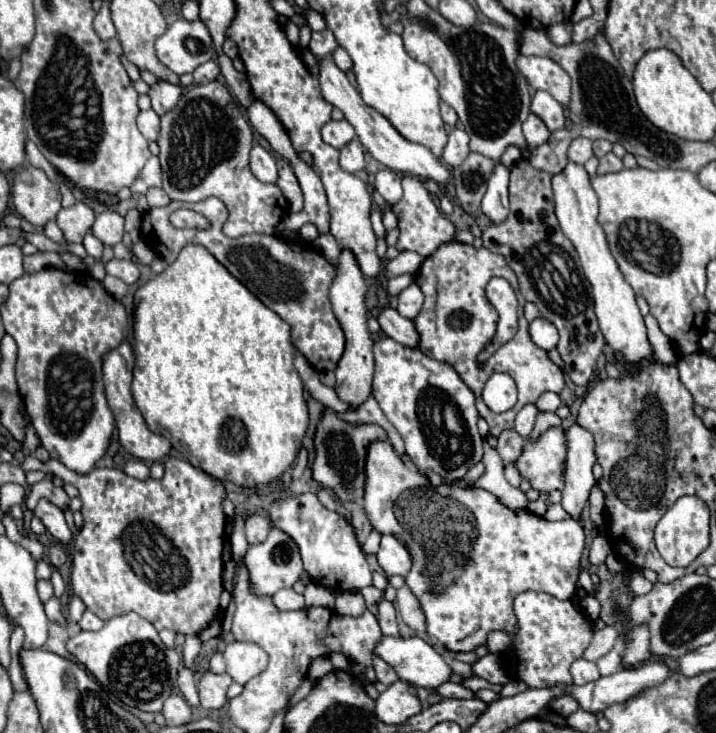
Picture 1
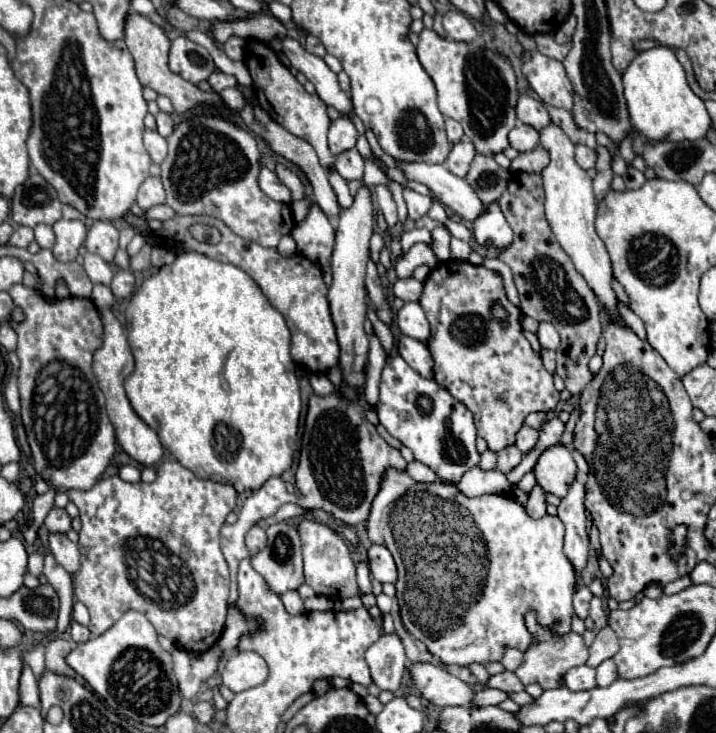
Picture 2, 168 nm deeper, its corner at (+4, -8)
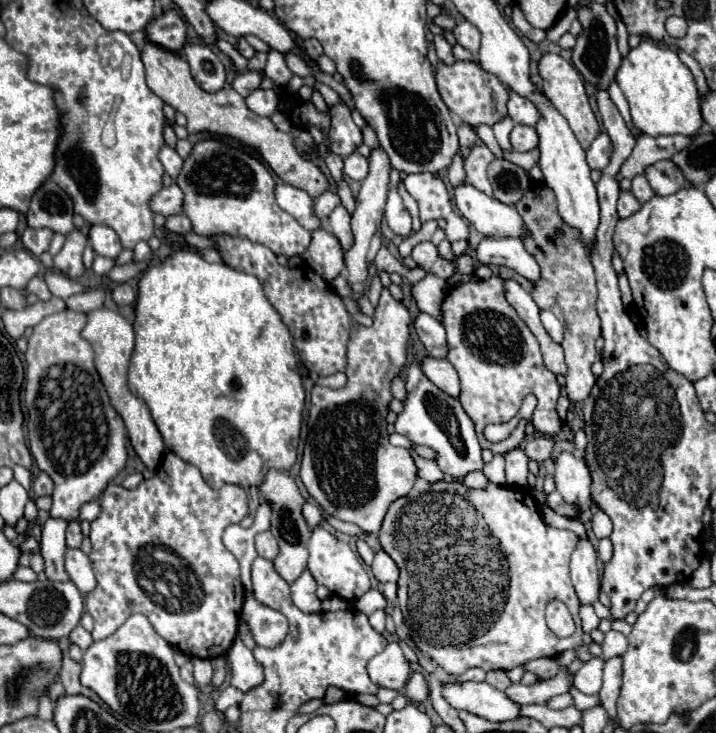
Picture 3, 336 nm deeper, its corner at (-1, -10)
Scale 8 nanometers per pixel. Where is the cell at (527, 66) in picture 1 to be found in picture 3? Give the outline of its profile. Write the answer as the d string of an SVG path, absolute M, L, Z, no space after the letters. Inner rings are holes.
M544 53L542 59L538 61L538 73L542 77L542 91L544 95L550 99L550 103L566 117L566 121L570 123L570 129L574 131L578 143L588 149L590 143L596 139L596 135L600 133L600 125L592 113L590 101L588 101L588 93L584 89L584 81L580 77L580 73L576 71L576 67L572 67L570 61L566 61L560 55L554 53Z

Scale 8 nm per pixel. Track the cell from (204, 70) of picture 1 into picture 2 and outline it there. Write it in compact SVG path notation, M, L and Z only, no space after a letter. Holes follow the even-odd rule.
M213 73L209 77L209 83L211 83L211 89L213 91L223 91L227 87L235 87L239 81L233 77L233 75L225 75L225 73Z

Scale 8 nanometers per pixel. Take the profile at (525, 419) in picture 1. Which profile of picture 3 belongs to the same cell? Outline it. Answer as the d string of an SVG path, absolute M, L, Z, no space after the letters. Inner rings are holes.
M534 437L530 441L526 441L526 447L524 447L524 453L534 459L534 461L544 461L548 457L552 457L552 447L554 447L554 441L550 437Z

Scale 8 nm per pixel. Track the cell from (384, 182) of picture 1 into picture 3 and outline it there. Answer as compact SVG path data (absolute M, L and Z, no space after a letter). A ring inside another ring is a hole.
M390 189L388 193L388 201L386 201L386 213L384 213L390 229L396 233L396 235L410 235L412 233L412 221L410 221L410 215L398 195L396 189Z

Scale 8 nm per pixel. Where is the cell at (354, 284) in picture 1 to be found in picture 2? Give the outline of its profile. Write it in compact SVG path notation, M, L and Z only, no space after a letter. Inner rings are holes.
M367 185L359 187L355 193L355 201L351 207L341 211L335 249L331 257L333 267L333 285L329 289L329 305L333 313L333 323L337 327L337 339L341 347L341 371L343 381L351 387L365 385L365 365L369 357L369 337L363 331L365 311L367 311L367 291L365 291L365 267L369 261L369 241L373 235L373 221L375 221L375 207L371 199L371 191Z

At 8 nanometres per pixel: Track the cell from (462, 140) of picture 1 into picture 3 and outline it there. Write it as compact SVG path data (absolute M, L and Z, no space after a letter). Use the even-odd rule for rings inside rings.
M484 143L474 145L470 149L470 153L466 155L466 159L464 159L466 181L472 183L476 189L484 191L486 195L492 195L492 185L488 183L488 177L486 177L486 167L492 159L494 159L494 155Z

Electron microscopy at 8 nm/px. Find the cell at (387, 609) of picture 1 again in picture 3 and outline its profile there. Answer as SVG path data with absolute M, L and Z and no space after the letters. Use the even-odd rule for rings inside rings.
M388 643L382 653L374 655L368 661L368 675L380 687L394 689L394 691L404 689L410 677L410 663L404 657L400 645Z

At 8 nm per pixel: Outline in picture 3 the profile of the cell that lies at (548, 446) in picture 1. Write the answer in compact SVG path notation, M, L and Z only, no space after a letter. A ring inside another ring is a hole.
M560 453L556 457L554 471L556 491L566 503L578 505L582 511L592 505L590 499L590 473L584 459L574 457L572 453Z

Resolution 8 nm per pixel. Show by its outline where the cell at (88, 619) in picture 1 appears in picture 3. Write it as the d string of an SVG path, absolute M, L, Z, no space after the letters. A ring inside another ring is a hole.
M78 625L78 627L70 633L70 641L74 641L82 651L84 651L84 649L88 649L88 647L94 643L92 635L90 635L82 625Z

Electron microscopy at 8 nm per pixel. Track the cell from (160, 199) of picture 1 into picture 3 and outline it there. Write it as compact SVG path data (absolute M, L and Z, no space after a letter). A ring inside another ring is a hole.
M178 213L178 215L170 215L166 217L166 225L164 225L168 231L174 231L174 233L188 233L192 227L190 227L190 219L184 215L184 213Z

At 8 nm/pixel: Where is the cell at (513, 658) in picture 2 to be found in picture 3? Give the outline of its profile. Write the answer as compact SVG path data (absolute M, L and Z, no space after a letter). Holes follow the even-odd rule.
M532 659L532 661L526 661L522 667L542 679L552 679L560 671L556 659Z

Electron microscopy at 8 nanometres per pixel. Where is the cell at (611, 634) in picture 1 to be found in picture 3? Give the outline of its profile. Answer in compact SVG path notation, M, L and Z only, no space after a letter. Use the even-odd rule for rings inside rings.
M608 631L602 641L602 659L608 661L612 657L620 657L628 649L628 641L618 631Z

